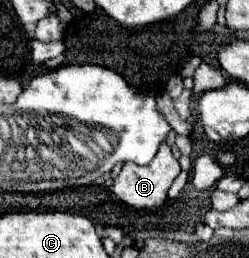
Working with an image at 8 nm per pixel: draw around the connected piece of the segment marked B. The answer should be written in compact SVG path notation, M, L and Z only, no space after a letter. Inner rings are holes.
M164 143L158 149L158 153L152 159L152 163L148 163L144 167L132 165L132 163L124 163L120 175L114 179L112 193L124 205L128 205L128 207L134 207L134 209L156 209L156 207L162 207L164 205L166 195L168 195L168 189L170 189L170 185L172 185L172 181L176 179L178 173L180 173L180 163L172 157L170 147Z

